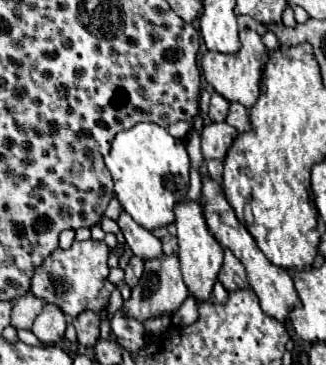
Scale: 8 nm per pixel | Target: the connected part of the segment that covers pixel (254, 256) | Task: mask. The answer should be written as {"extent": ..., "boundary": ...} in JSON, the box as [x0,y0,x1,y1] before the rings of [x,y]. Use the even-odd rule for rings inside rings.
{"extent":[201,174,299,322],"boundary":[[[203,174],[201,176],[201,206],[203,206],[203,214],[205,214],[205,220],[207,220],[207,226],[211,230],[211,234],[215,236],[215,240],[223,246],[223,248],[229,248],[235,258],[239,258],[247,270],[247,280],[249,280],[249,286],[253,288],[253,292],[257,294],[259,302],[261,302],[261,308],[265,314],[285,322],[285,318],[289,318],[289,310],[299,306],[299,298],[297,298],[297,292],[295,292],[295,286],[293,286],[293,280],[289,276],[287,270],[275,266],[273,262],[269,262],[269,258],[259,250],[257,242],[251,238],[249,230],[237,220],[235,216],[235,210],[231,210],[231,204],[227,202],[223,190],[221,190],[221,184],[211,178],[209,174]]]}

